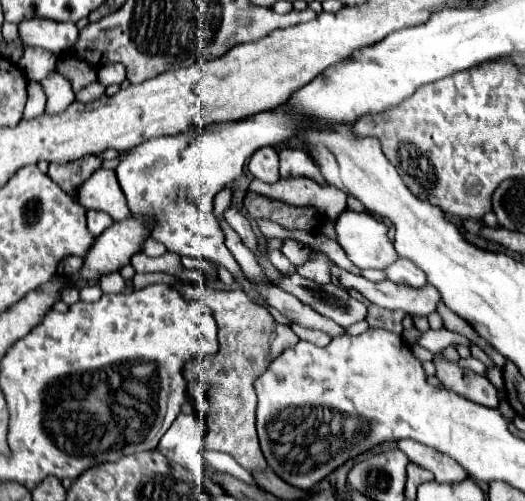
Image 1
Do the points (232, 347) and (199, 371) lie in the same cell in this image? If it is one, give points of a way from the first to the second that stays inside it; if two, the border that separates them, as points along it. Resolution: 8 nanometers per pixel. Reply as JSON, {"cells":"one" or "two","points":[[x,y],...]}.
{"cells":"one","points":[[216,365]]}

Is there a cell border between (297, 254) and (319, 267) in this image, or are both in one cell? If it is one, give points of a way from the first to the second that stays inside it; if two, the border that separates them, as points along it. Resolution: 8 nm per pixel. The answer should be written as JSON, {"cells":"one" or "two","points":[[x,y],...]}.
{"cells":"two","points":[[296,268],[303,266],[305,263],[310,262],[310,260],[312,259],[312,252]]}

